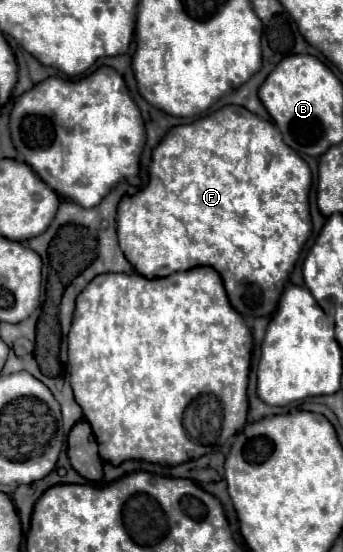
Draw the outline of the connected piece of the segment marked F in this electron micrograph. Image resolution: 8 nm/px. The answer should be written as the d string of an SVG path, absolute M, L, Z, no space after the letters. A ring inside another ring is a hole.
M224 106L192 124L172 128L154 148L148 172L150 182L134 196L122 198L118 206L118 240L134 270L140 276L164 278L196 266L210 266L224 280L228 300L236 312L254 318L274 314L312 230L308 208L310 168L284 144L276 126L242 106Z

